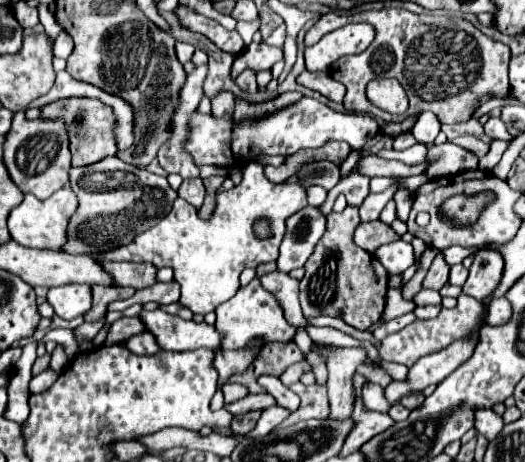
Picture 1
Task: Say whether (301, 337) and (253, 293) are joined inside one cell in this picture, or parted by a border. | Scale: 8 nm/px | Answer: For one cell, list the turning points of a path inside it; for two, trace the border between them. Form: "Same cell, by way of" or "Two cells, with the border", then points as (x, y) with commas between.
Two cells, with the border (260, 278), (261, 285), (277, 299), (286, 322), (294, 327), (295, 336), (293, 340)

